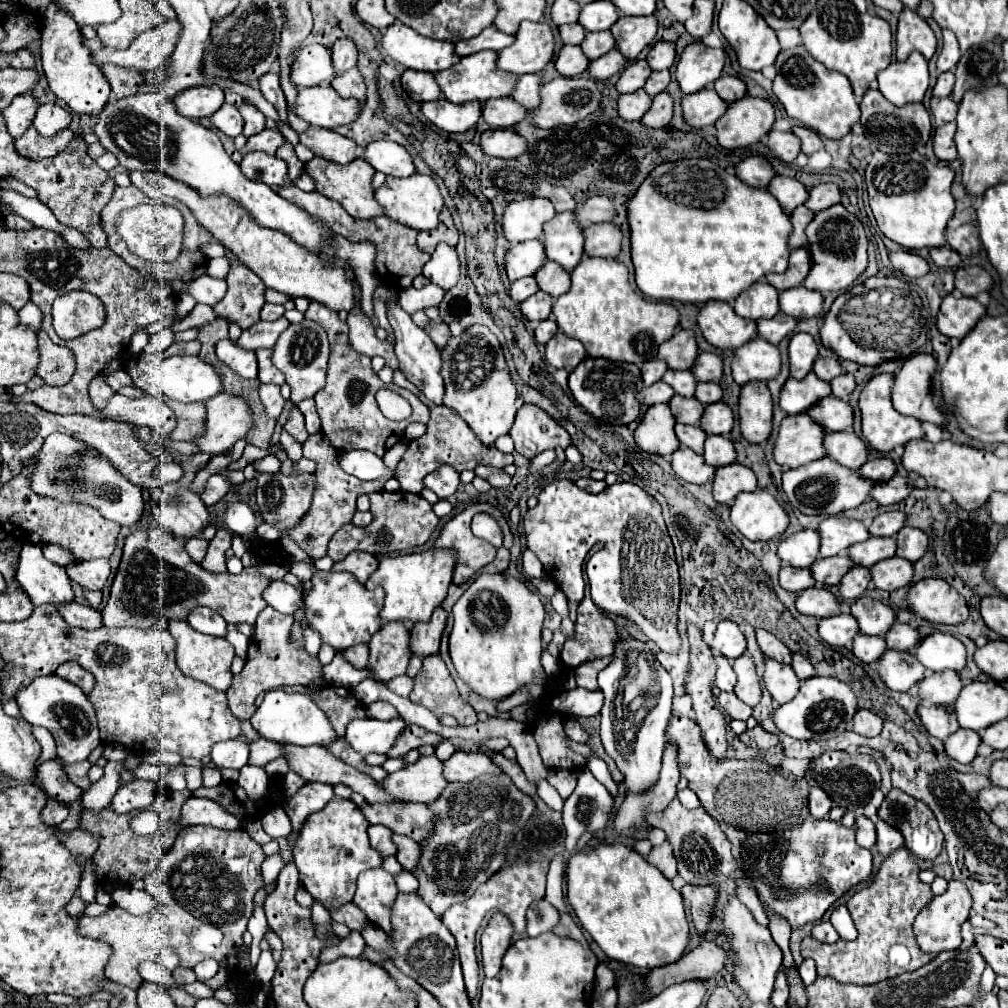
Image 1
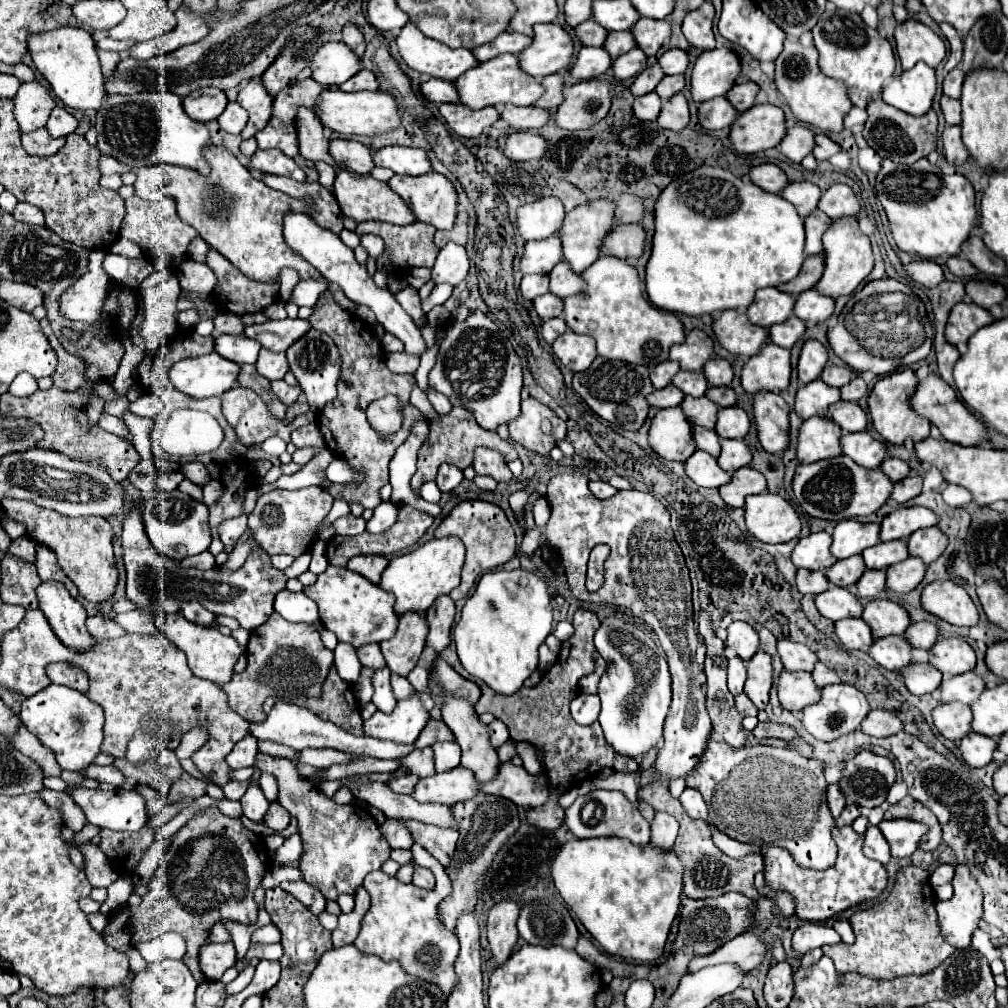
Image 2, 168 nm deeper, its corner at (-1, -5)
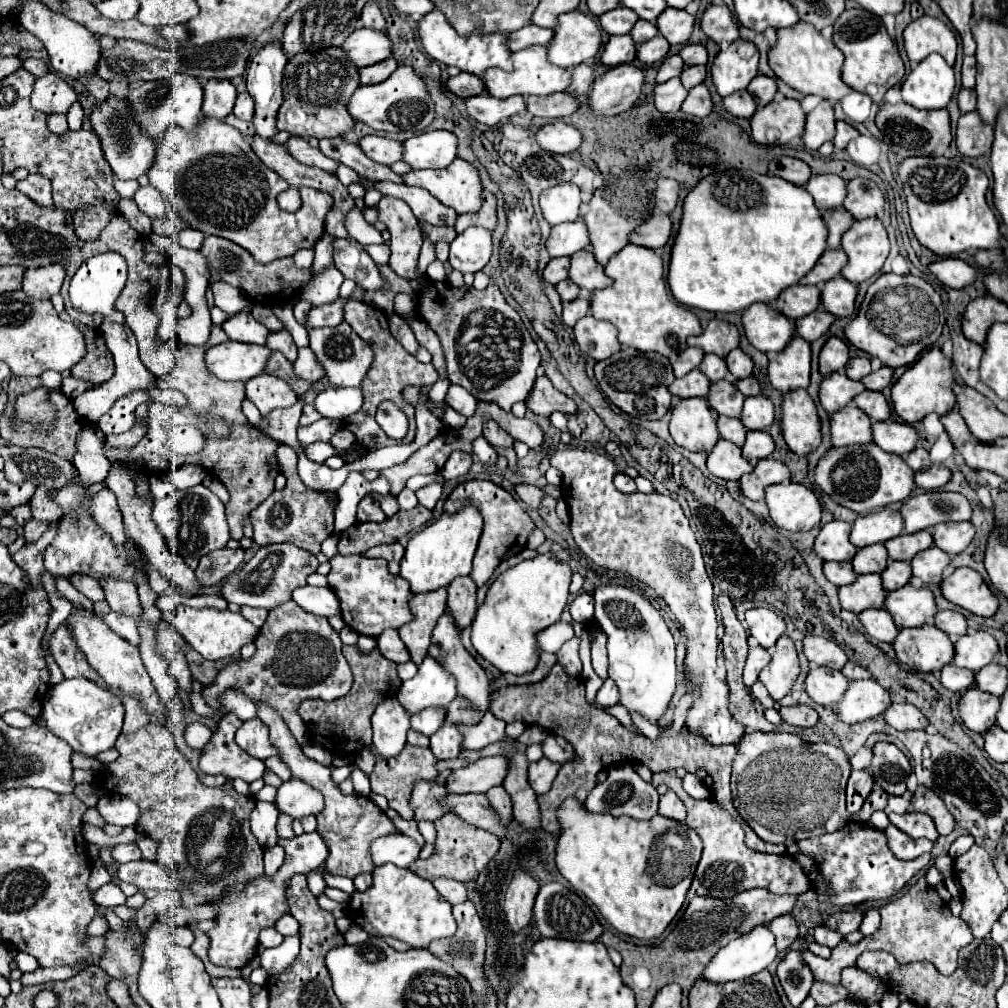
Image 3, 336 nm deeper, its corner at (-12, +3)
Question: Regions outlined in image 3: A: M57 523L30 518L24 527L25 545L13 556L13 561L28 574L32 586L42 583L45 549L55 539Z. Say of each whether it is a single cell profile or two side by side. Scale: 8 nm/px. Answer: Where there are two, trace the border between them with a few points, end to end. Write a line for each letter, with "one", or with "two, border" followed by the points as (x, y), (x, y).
A: two, border (50, 523), (48, 530), (35, 541), (25, 543)

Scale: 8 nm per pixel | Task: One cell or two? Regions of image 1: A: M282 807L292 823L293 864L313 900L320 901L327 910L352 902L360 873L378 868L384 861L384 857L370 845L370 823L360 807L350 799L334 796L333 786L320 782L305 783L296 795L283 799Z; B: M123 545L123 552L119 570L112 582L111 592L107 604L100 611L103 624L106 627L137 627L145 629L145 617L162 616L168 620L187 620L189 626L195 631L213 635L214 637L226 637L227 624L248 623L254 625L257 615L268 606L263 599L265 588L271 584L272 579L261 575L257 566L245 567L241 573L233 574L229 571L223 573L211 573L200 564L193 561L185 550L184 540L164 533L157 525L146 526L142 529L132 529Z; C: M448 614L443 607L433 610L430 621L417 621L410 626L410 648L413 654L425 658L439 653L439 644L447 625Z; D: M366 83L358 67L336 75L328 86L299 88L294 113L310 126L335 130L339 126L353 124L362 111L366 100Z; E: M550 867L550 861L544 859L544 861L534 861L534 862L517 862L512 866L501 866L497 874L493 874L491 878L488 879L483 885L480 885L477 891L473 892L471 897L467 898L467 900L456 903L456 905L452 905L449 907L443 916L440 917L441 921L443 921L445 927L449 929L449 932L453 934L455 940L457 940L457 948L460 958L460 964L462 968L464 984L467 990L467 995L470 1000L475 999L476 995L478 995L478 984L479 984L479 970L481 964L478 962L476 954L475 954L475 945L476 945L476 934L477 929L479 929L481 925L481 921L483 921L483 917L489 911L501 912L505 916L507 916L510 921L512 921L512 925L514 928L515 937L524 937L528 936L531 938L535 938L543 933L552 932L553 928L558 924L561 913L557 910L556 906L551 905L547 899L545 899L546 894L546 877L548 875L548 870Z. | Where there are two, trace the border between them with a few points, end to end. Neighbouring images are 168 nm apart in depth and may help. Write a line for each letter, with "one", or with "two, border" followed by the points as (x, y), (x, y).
A: two, border (334, 796), (304, 821), (295, 839)
B: two, border (186, 619), (196, 607), (208, 607), (227, 623)
C: one
D: two, border (329, 84), (342, 96), (356, 98), (362, 104)
E: two, border (544, 898), (537, 898), (526, 908), (526, 935)

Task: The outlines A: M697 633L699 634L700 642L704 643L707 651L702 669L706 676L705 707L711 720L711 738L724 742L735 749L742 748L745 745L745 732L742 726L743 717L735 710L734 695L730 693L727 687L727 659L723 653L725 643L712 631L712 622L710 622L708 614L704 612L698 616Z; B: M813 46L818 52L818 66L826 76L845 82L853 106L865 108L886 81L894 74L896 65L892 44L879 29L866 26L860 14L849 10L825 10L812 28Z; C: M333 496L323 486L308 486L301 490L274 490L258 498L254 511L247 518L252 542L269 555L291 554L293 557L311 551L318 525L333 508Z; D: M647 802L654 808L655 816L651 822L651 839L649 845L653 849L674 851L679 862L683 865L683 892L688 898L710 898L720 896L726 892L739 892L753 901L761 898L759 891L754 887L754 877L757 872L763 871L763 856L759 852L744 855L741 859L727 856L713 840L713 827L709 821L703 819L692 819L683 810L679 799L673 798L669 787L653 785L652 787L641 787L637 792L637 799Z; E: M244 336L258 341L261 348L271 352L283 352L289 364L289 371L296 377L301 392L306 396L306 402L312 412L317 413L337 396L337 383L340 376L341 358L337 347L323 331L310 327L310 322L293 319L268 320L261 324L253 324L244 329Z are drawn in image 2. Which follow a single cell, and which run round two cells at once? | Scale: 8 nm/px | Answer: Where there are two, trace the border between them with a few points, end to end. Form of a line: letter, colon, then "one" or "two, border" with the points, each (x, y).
A: one
B: one
C: one
D: two, border (656, 812), (669, 813), (678, 823), (678, 830), (672, 846), (673, 850)
E: two, border (311, 328), (301, 335), (285, 352)

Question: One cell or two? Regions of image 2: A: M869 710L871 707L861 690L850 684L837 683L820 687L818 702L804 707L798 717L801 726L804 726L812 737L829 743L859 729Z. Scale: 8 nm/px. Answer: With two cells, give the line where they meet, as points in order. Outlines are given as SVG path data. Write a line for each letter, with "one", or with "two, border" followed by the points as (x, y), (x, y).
A: one

